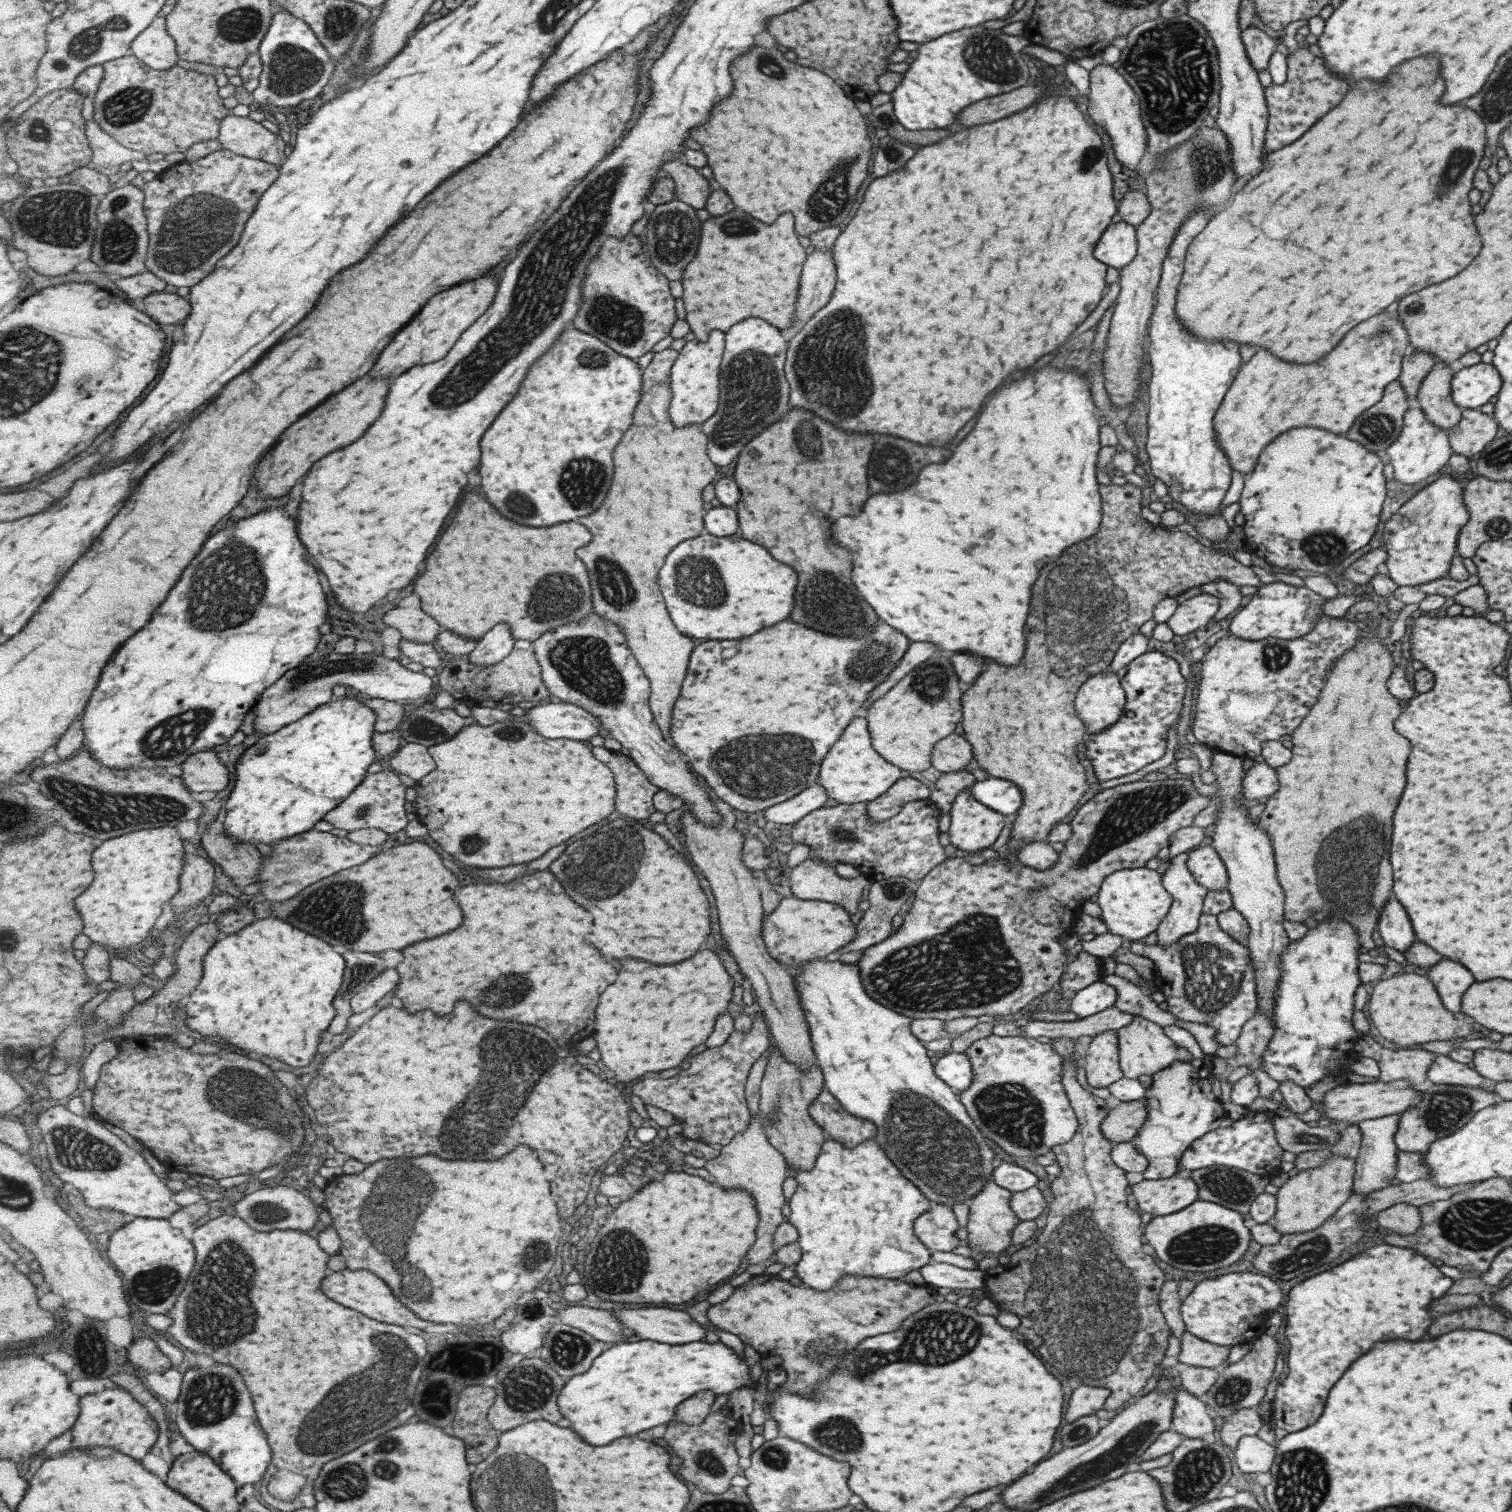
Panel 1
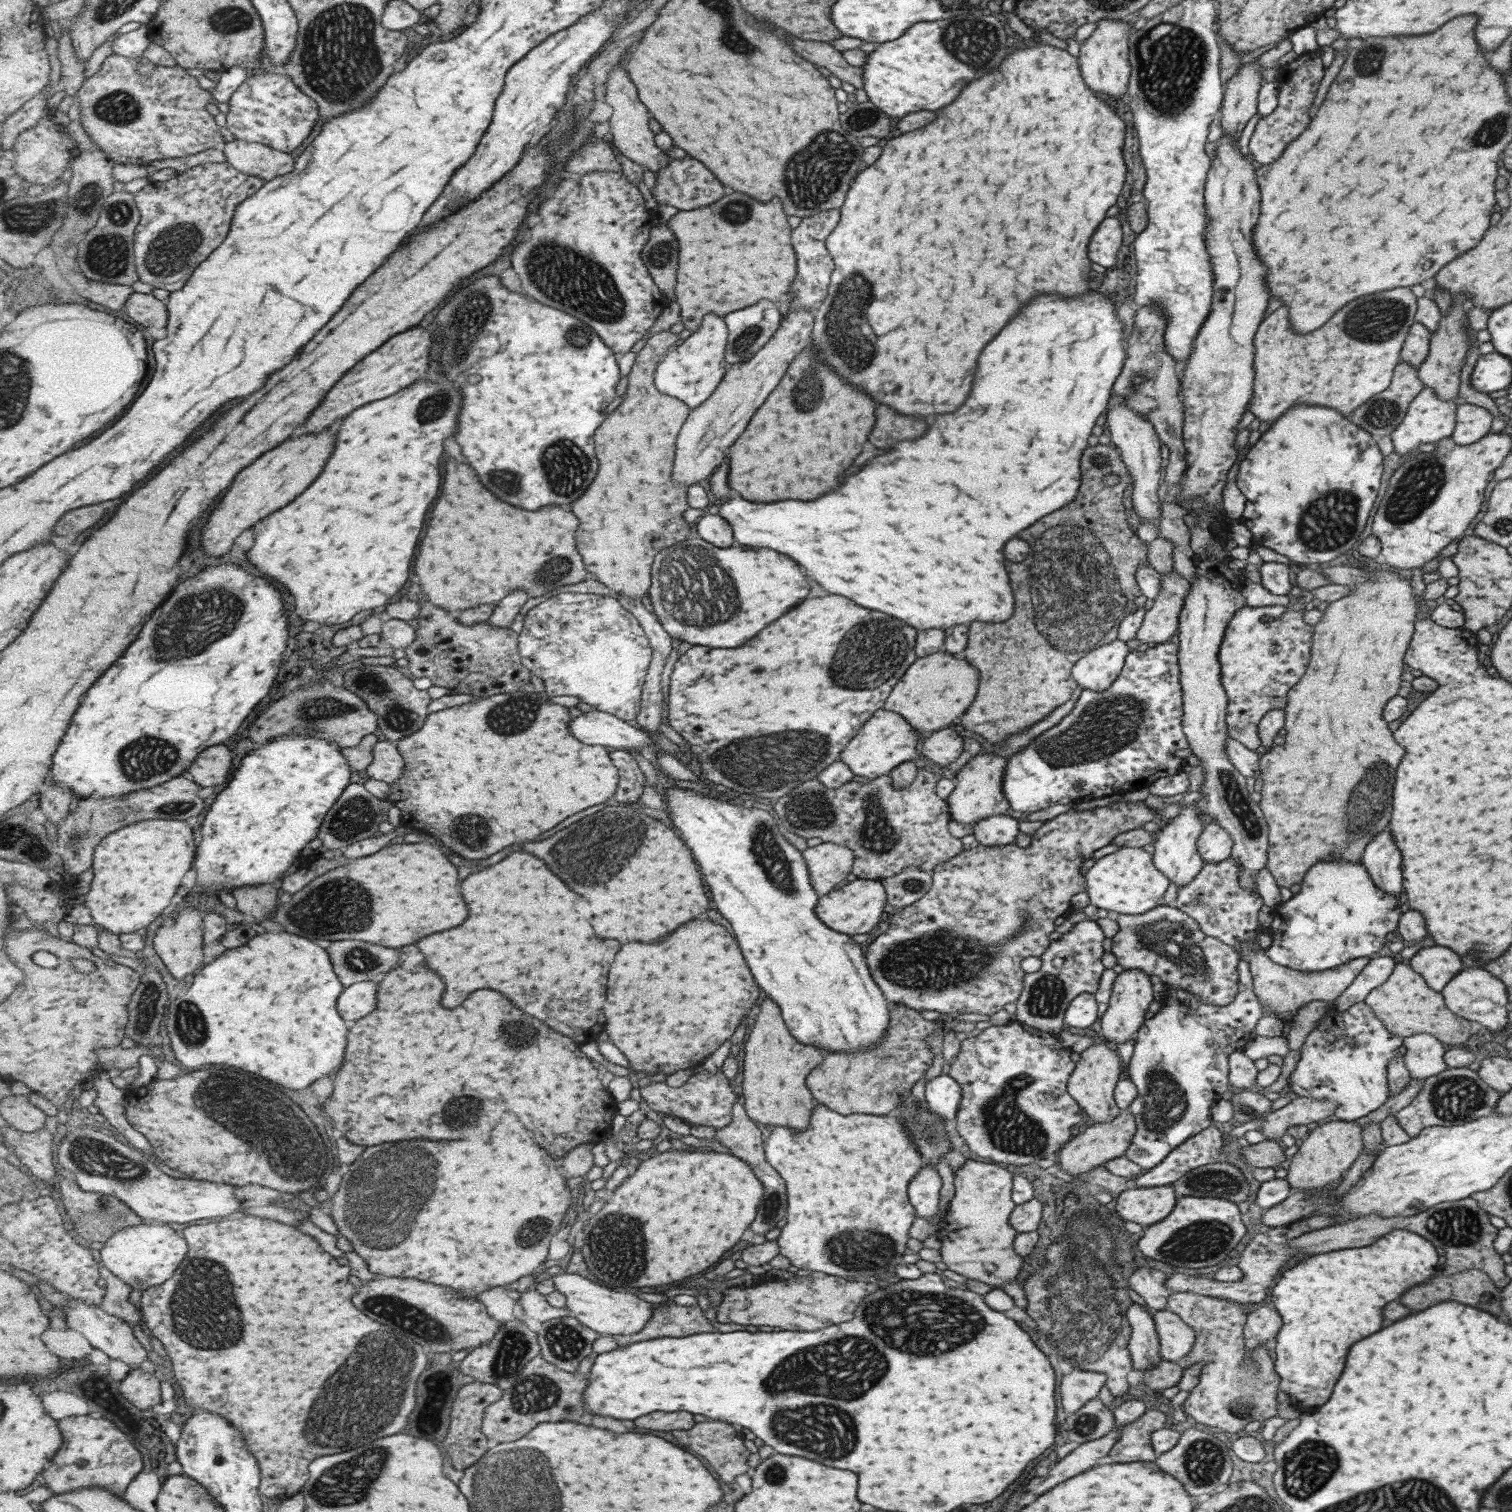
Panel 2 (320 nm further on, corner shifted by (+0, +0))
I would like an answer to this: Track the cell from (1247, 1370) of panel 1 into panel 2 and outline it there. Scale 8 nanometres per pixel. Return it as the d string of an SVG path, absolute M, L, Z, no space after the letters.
M1267 1305L1258 1306L1246 1314L1242 1326L1246 1351L1252 1351L1257 1345L1272 1344L1281 1323L1279 1313L1275 1309L1271 1310Z

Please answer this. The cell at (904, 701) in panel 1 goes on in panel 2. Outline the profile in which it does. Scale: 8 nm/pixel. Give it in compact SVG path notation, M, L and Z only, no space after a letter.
M939 650L916 658L909 665L882 708L900 714L914 728L915 736L922 739L951 724L965 712L975 696L977 680L979 672L975 672L963 657Z

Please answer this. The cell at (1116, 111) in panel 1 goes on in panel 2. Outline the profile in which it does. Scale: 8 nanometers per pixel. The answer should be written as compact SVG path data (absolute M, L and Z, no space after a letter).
M1128 18L1099 19L1095 30L1079 43L1076 61L1087 88L1095 92L1107 92L1109 98L1119 98L1125 94L1130 73L1127 42L1131 31L1133 28Z

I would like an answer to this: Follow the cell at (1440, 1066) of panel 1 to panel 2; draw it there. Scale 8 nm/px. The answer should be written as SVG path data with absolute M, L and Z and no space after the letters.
M1419 1033L1403 1037L1401 1049L1405 1068L1412 1078L1421 1081L1447 1068L1441 1059L1443 1046L1434 1036Z

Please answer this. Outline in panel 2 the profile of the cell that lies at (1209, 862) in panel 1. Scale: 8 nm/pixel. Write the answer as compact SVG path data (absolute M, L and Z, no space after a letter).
M1211 821L1203 827L1194 845L1204 863L1216 863L1230 856L1232 838L1219 823Z

